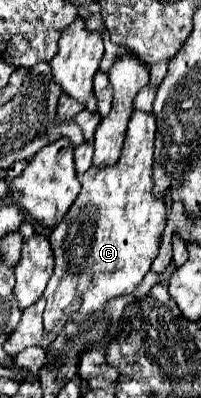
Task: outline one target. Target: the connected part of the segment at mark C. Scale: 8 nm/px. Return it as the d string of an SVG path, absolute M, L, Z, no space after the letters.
M133 111L129 119L129 129L123 145L123 153L119 161L111 167L91 167L89 171L79 175L81 181L81 193L71 205L71 211L63 217L63 221L53 229L49 235L53 253L55 253L55 269L53 275L45 287L43 297L47 299L45 305L45 331L49 333L55 321L65 317L63 309L79 297L81 309L73 313L69 319L75 323L83 323L87 315L99 313L105 309L107 301L129 295L133 289L143 281L145 273L151 267L151 259L155 259L155 251L159 251L159 239L165 229L165 201L163 197L153 197L153 141L155 141L155 115L153 113L143 113L143 111Z

